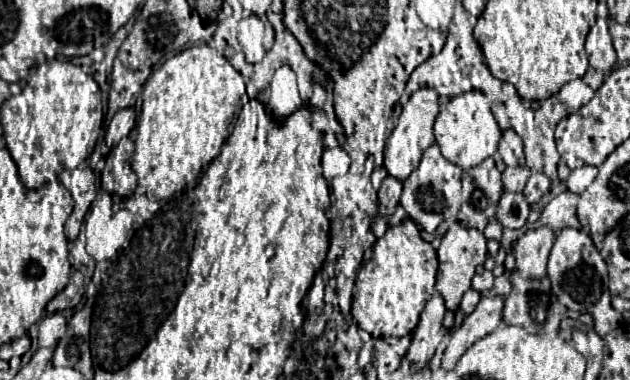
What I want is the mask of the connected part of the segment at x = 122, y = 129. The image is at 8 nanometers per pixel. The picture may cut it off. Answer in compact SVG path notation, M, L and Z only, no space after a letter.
M130 108L118 110L118 112L112 116L112 120L110 120L108 128L106 128L104 144L106 144L108 148L112 148L118 140L122 140L124 136L130 134L132 126L134 126L134 112L132 112Z

